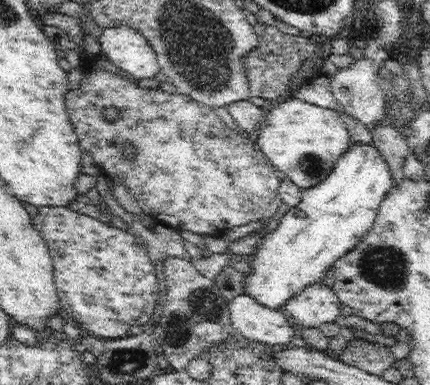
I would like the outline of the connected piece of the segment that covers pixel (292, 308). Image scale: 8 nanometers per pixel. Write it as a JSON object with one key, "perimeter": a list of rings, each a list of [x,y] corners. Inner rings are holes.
{"perimeter":[[[321,282],[288,300],[284,309],[297,322],[297,328],[319,328],[325,322],[335,321],[340,314],[339,302],[333,289]]]}

